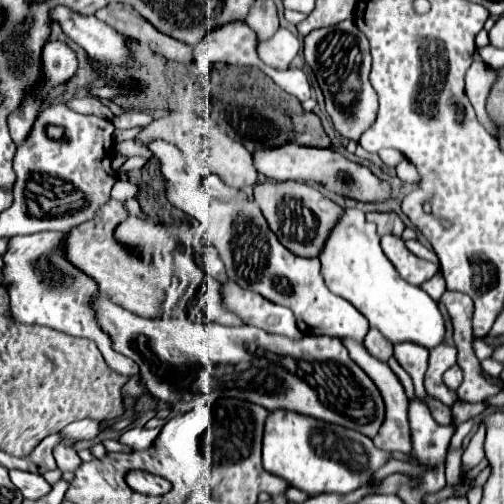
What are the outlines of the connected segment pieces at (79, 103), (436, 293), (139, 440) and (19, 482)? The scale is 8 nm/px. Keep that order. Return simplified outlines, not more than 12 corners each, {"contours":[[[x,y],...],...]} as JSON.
{"contours":[[[97,97],[71,99],[67,105],[81,113],[113,119]],[[441,273],[431,277],[421,289],[435,301],[445,293],[445,279]],[[133,427],[119,441],[133,449],[149,449],[159,429]],[[11,469],[25,499],[39,499],[51,485],[41,475]]]}

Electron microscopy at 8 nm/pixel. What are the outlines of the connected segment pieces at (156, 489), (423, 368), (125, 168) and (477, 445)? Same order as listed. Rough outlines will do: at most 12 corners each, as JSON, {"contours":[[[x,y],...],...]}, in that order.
{"contours":[[[149,471],[125,475],[125,483],[143,495],[165,495],[171,483]],[[397,343],[395,359],[411,375],[415,395],[429,395],[425,373],[429,351],[413,343]],[[131,157],[121,165],[119,175],[141,169],[147,161]],[[479,425],[463,453],[463,465],[475,467],[483,457],[485,425]]]}

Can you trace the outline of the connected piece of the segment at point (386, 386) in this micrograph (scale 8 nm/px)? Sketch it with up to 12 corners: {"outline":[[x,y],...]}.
{"outline":[[343,339],[349,355],[379,387],[387,415],[377,447],[409,455],[409,399],[387,363]]}

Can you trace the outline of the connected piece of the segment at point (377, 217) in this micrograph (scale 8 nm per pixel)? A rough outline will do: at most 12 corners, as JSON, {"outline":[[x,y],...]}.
{"outline":[[367,213],[377,235],[401,237],[405,223],[395,213]]}

